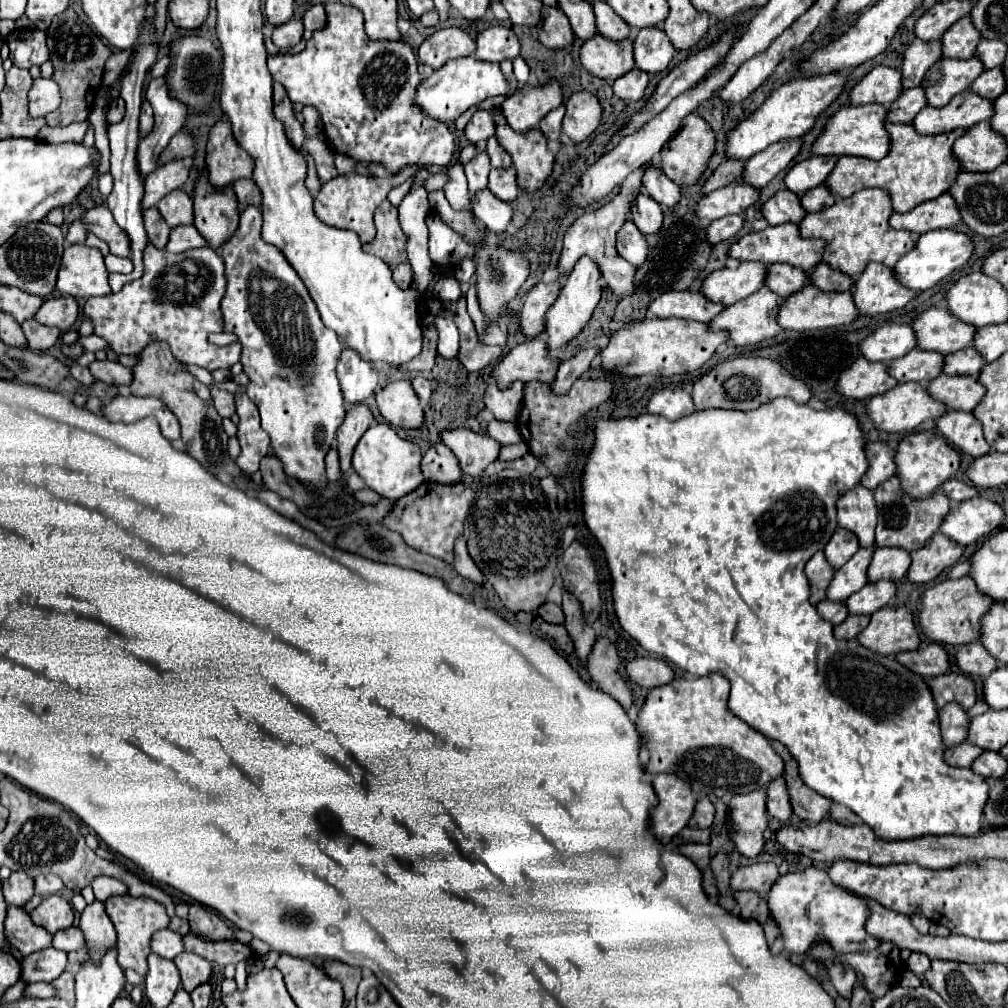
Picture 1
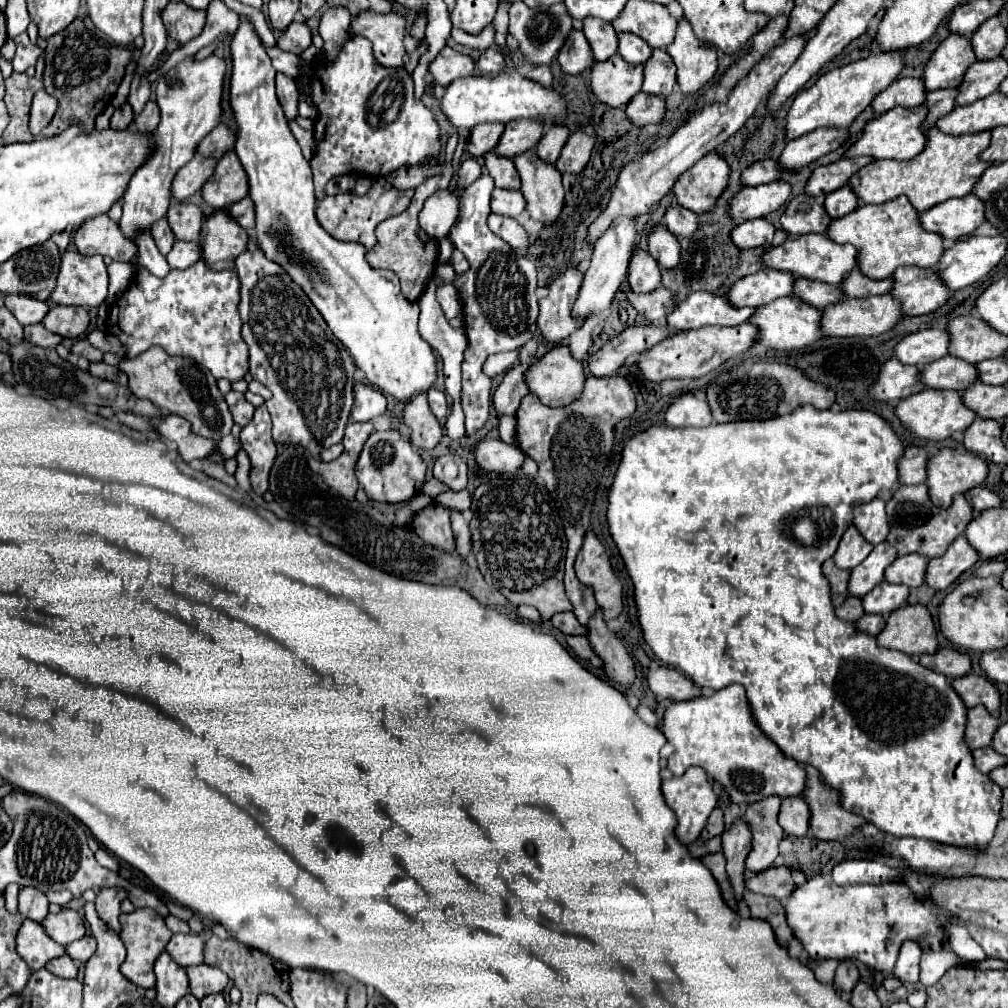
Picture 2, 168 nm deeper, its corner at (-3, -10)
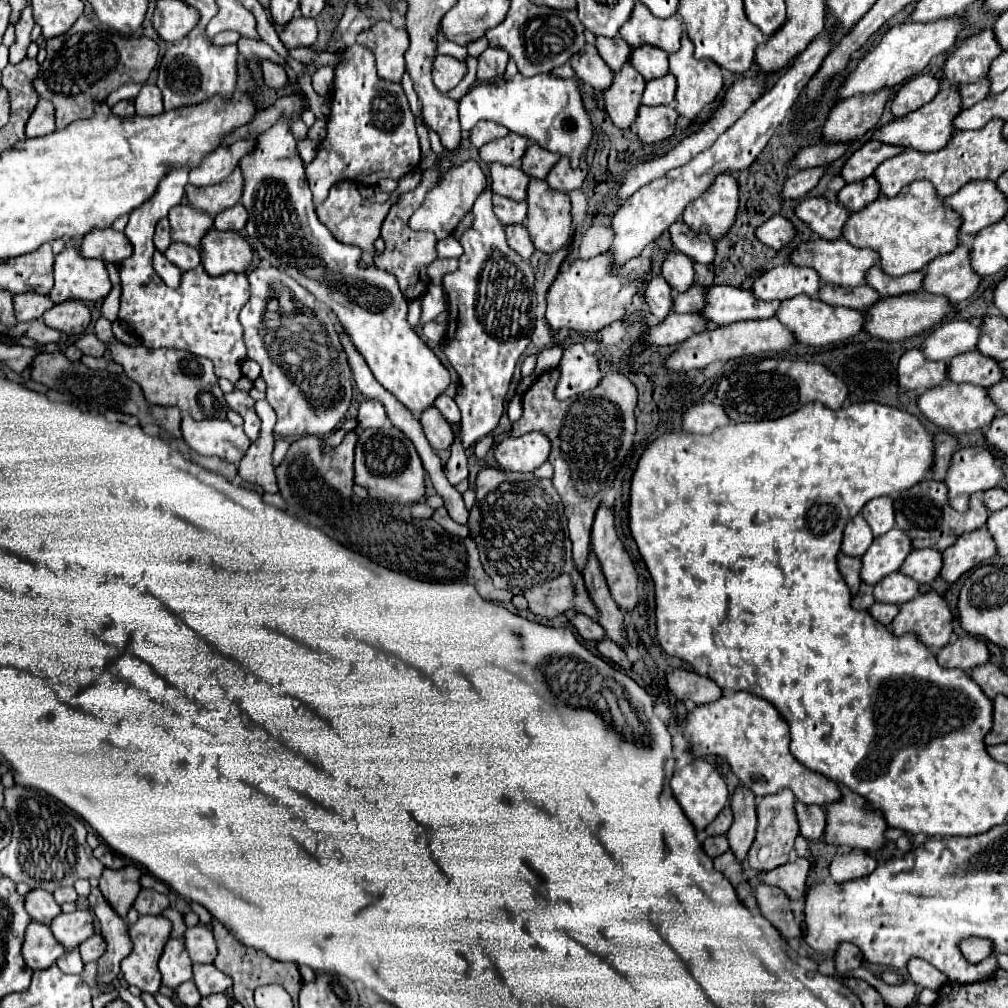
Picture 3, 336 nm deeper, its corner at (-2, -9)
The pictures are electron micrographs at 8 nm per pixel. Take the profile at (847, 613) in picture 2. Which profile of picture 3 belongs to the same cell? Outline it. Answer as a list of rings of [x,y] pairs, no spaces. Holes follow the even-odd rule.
[[[860,585],[860,591],[858,591],[858,593],[856,593],[856,597],[852,599],[852,609],[866,611],[870,605],[874,605],[872,587],[870,587],[870,585]]]

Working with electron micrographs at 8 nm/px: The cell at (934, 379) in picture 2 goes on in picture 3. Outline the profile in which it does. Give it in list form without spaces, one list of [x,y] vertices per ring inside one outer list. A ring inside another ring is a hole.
[[[966,351],[948,363],[948,379],[952,383],[972,383],[988,389],[1002,379],[1002,373],[994,359],[978,351]]]

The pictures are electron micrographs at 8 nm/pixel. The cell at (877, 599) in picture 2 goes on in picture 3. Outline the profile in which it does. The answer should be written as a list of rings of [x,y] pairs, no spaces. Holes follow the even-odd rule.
[[[890,573],[878,585],[874,585],[876,603],[892,603],[902,605],[918,595],[918,583],[902,573]]]

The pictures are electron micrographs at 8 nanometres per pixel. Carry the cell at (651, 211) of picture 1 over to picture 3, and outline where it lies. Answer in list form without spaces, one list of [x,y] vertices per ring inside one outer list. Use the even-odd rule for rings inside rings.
[[[670,249],[662,263],[662,275],[676,291],[688,289],[694,281],[694,269],[690,257],[684,257],[676,249]]]

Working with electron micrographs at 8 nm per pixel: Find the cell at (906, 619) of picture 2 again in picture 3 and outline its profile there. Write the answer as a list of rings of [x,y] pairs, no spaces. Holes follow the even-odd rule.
[[[928,591],[924,595],[918,595],[916,599],[900,605],[900,613],[894,617],[890,629],[892,629],[892,633],[896,637],[902,637],[906,633],[914,633],[928,649],[938,651],[950,639],[950,633],[952,633],[952,615],[950,615],[948,605],[944,603],[944,599],[936,591]]]

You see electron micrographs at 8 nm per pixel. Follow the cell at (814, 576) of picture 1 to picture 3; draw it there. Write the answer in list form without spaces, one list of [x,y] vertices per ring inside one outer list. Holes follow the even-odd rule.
[[[838,553],[838,571],[852,593],[858,593],[858,587],[860,587],[860,567],[862,567],[860,559],[844,557],[842,553]]]

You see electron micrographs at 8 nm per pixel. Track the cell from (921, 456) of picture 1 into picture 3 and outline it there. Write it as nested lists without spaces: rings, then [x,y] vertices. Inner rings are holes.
[[[964,447],[952,455],[944,483],[948,487],[948,505],[956,511],[968,509],[968,499],[976,491],[996,487],[1002,469],[984,447]]]

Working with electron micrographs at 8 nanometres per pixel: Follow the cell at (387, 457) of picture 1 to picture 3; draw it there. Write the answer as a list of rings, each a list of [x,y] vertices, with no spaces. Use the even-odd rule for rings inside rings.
[[[396,427],[392,429],[364,429],[356,443],[356,483],[368,489],[372,499],[396,501],[412,505],[424,497],[426,471],[412,445],[412,441]]]

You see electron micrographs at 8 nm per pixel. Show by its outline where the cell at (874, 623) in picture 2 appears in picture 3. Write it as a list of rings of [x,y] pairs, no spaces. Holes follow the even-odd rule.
[[[874,603],[870,609],[868,609],[868,613],[878,621],[878,623],[882,623],[882,625],[890,625],[892,623],[892,619],[898,615],[898,607],[896,605],[886,605],[886,603]]]

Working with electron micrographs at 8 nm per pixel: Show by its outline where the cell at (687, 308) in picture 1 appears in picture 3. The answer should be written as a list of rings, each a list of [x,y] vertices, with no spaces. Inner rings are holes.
[[[712,285],[706,287],[706,301],[698,315],[704,317],[708,323],[728,325],[736,321],[774,317],[778,305],[780,305],[778,301],[756,299],[746,289]]]

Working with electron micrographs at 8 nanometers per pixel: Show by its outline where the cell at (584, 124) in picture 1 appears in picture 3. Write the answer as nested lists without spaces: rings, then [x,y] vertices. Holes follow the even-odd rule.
[[[562,157],[562,159],[552,167],[552,171],[548,173],[546,181],[548,181],[550,187],[568,193],[568,191],[572,191],[572,189],[578,189],[578,187],[584,183],[586,173],[588,173],[588,163],[586,163],[584,159],[580,161],[578,169],[572,169],[570,159],[568,159],[568,157]]]

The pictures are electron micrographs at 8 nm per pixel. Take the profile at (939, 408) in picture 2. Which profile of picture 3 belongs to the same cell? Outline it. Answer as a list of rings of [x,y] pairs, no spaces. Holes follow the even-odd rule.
[[[946,381],[944,385],[938,385],[934,389],[928,389],[926,393],[922,393],[916,401],[920,413],[934,423],[936,427],[940,427],[942,431],[948,431],[950,435],[960,435],[960,433],[970,433],[976,429],[986,427],[992,417],[996,415],[996,405],[988,399],[986,389],[982,387],[974,387],[970,383],[962,383],[962,385],[952,385],[952,381]]]

